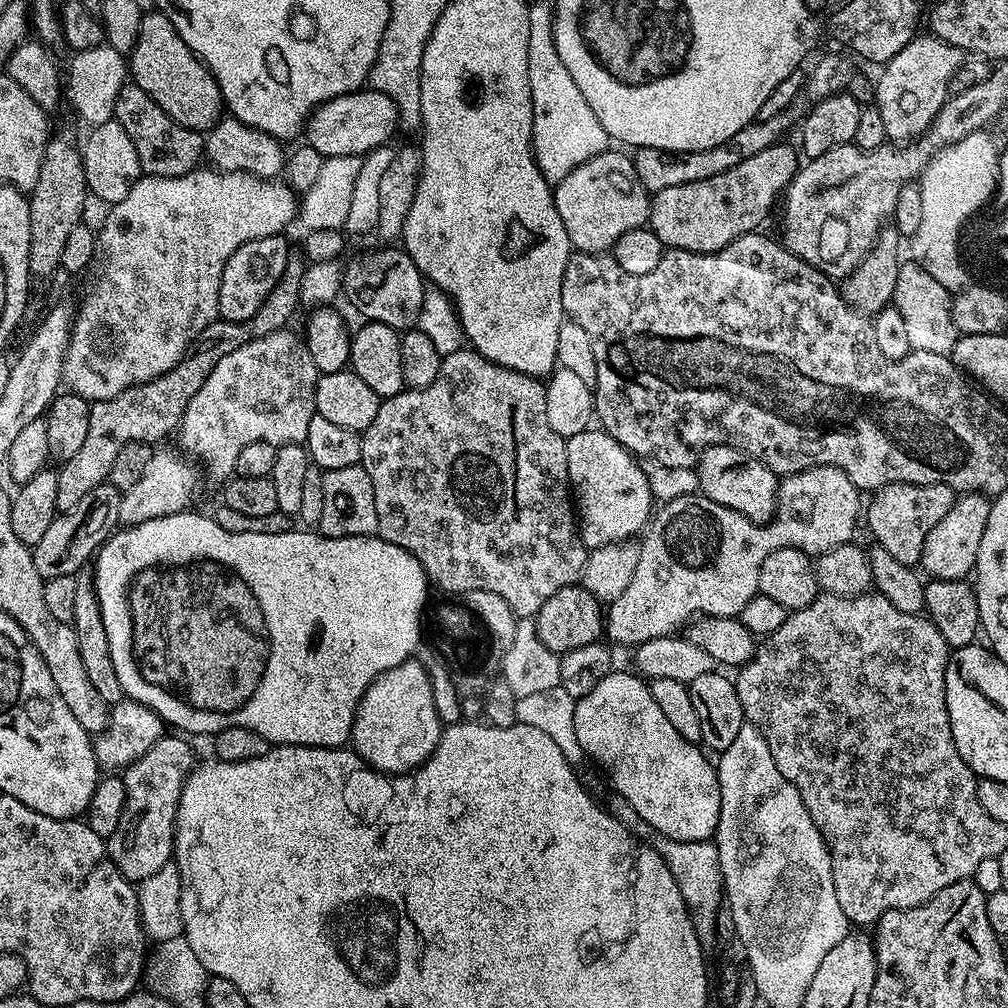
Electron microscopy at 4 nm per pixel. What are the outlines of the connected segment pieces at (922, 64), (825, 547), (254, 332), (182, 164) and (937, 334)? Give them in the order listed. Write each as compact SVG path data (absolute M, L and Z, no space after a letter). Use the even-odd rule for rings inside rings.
M918 34L883 65L880 70L882 72L875 81L876 100L874 107L878 109L882 122L885 123L889 141L904 144L919 139L927 132L934 118L940 113L941 106L945 104L950 95L950 84L962 64L962 59L964 59L964 53L960 48L950 46L945 40L938 39L934 35Z
M821 464L818 468L807 468L801 472L794 473L793 476L783 477L779 481L776 490L776 515L771 522L765 525L755 524L750 518L738 514L738 510L722 506L702 494L683 496L682 498L674 498L673 500L661 503L655 509L654 515L646 531L643 533L642 539L639 541L640 553L638 554L638 566L634 570L634 578L630 578L629 584L626 585L626 590L622 590L622 595L613 604L607 605L606 636L609 636L616 644L635 646L642 642L650 642L652 638L677 635L693 618L702 616L739 617L740 611L750 602L750 598L758 595L758 570L762 570L762 562L766 562L766 558L774 550L778 550L779 548L797 548L805 552L807 556L815 558L843 544L853 543L855 536L852 535L856 532L856 523L861 523L862 520L859 514L859 498L861 493L861 489L856 488L854 482L850 482L850 478L846 478L846 474L842 470L833 468L831 464Z
M289 259L286 270L274 286L272 293L262 302L262 306L246 321L221 320L217 318L197 338L188 353L176 363L166 374L154 378L150 382L142 382L122 390L122 394L114 398L95 400L90 405L89 429L86 430L85 441L73 458L63 461L57 471L59 513L69 512L78 504L83 495L88 494L96 485L102 484L113 466L118 453L130 442L142 442L155 445L164 442L168 435L175 433L180 427L182 414L186 414L186 406L198 390L202 390L202 382L210 378L210 370L230 354L230 350L238 350L246 342L254 338L262 338L271 332L278 332L289 327L288 324L295 314L296 308L301 307L300 283L304 277L306 264L303 259Z
M125 82L122 86L118 102L114 106L114 118L122 126L122 130L130 134L130 142L134 142L134 150L138 150L140 171L145 176L184 176L188 172L196 171L205 159L205 137L174 122L174 118L170 118L170 114L166 114L166 110L162 110L162 106L158 106L154 98L146 94L146 90L142 90L134 83Z
M904 262L901 263L898 270L898 282L896 283L896 289L892 298L898 314L902 314L902 319L906 321L906 331L913 350L926 350L930 354L942 354L943 356L948 356L951 353L953 346L959 338L959 331L952 324L951 307L953 297L950 295L949 289L942 286L942 282L930 278L930 274L926 274L926 270L922 270L920 264Z

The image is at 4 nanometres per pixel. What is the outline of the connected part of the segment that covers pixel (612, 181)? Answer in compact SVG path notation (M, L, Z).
M609 150L582 162L566 178L555 185L554 195L562 226L578 252L607 253L626 234L626 230L642 228L648 222L650 193L643 188L631 155Z

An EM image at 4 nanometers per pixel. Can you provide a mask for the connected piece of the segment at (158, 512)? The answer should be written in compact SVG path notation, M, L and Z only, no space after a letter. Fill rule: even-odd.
M160 446L153 451L142 478L138 478L137 484L130 486L130 490L121 495L118 508L121 525L131 526L154 518L178 514L191 505L188 503L191 502L192 495L200 484L200 476L196 473L197 465L183 451L175 447L174 449L164 447L168 446Z

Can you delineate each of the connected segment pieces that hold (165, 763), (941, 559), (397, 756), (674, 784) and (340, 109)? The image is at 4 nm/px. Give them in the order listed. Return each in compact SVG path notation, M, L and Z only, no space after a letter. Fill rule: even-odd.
M176 734L161 736L146 754L142 754L142 758L123 769L126 806L118 820L118 830L107 837L106 843L108 857L127 880L139 882L150 878L150 874L158 874L158 870L173 859L178 802L184 781L194 767L191 746L179 738L184 739Z
M979 492L961 495L953 503L950 514L926 534L926 546L922 546L919 567L933 580L963 580L973 575L978 546L982 546L982 534L986 530L986 518L990 518L992 500Z
M416 658L382 672L367 688L356 708L351 745L375 770L385 775L407 775L432 756L443 736L444 723L434 706L428 669Z
M612 670L598 680L589 693L577 699L574 734L578 734L578 746L582 746L589 761L597 760L604 767L605 774L616 787L613 788L615 795L626 798L626 802L630 802L630 806L634 806L634 810L638 810L640 817L656 832L682 842L712 840L716 835L722 806L722 794L713 761L708 761L697 745L682 738L682 734L670 726L670 718L666 718L658 702L654 702L651 687L639 675L629 672Z
M361 90L344 94L325 104L319 104L306 121L306 144L318 150L322 157L354 155L365 157L373 148L383 148L392 135L397 135L400 115L386 94Z

